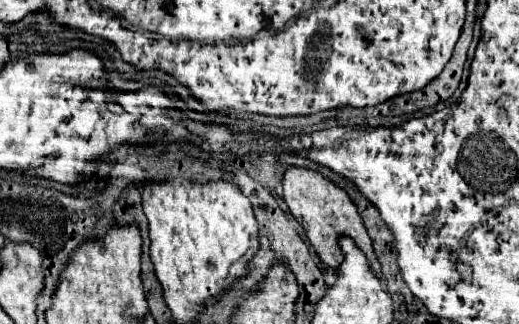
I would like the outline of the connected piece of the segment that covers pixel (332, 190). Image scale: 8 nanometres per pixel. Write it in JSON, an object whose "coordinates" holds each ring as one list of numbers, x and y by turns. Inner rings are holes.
{"coordinates":[[287,167,281,185,283,185,283,199,289,207,289,211,303,225,309,243,313,245,313,249,317,251,317,255,325,263,325,267,331,267,331,269,339,267,339,261,343,261,343,253,337,245,337,239,341,235,349,235,363,249,363,253,367,255,369,265,375,269,377,277,383,277,379,261,373,253,367,229,365,229,365,225,357,213,357,207,339,185,335,185,333,181,323,177,319,171,313,171,307,167]]}

